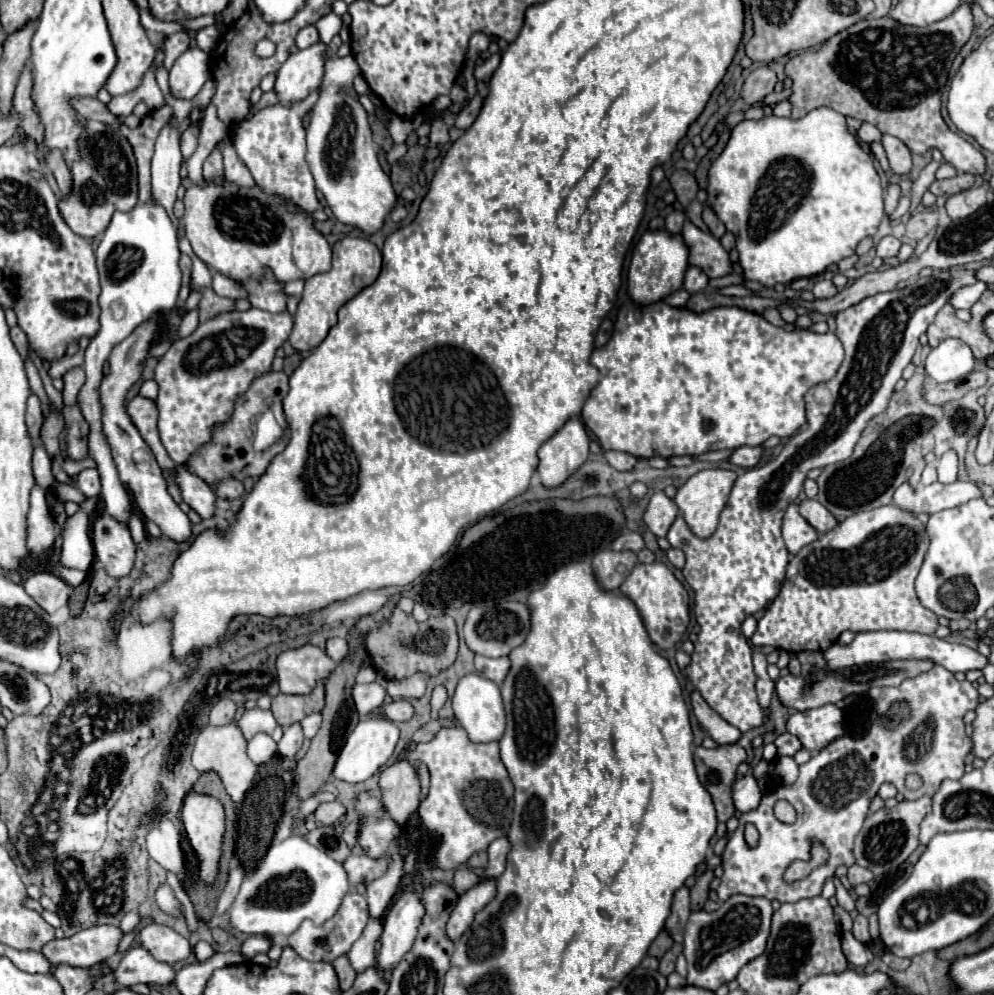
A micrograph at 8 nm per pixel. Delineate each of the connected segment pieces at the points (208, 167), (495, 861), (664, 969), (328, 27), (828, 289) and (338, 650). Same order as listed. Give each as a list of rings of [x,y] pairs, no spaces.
[[[220,144],[214,148],[214,152],[206,158],[204,162],[204,178],[220,178],[224,174],[222,170],[222,152],[220,152]]]
[[[498,838],[490,844],[490,848],[488,848],[488,866],[484,868],[482,880],[488,880],[488,878],[498,880],[502,876],[502,870],[506,866],[508,850],[510,850],[510,844],[508,844],[506,838]]]
[[[674,944],[662,958],[660,958],[660,972],[664,974],[664,976],[668,976],[668,974],[672,974],[674,972],[674,964],[676,964],[676,958],[680,956],[680,952],[682,952],[682,944]]]
[[[330,12],[330,14],[326,14],[324,18],[320,18],[314,26],[318,28],[320,38],[326,40],[326,44],[330,44],[330,40],[332,40],[332,38],[340,32],[340,28],[342,28],[342,18],[340,18],[338,14]]]
[[[828,278],[818,280],[818,282],[814,284],[814,288],[812,288],[814,298],[832,298],[836,292],[838,292],[838,290],[836,290],[836,286],[834,286],[834,284],[832,284],[832,280],[828,280]]]
[[[330,638],[326,644],[326,654],[334,660],[334,662],[342,662],[350,650],[348,650],[348,642],[344,638]]]

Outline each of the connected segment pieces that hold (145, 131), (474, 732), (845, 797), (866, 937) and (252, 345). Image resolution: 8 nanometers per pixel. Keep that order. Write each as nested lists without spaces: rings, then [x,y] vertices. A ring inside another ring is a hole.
[[[162,106],[158,110],[152,110],[142,118],[142,124],[138,128],[128,128],[122,124],[122,134],[128,138],[130,146],[134,148],[136,160],[138,160],[138,186],[140,186],[140,202],[150,200],[150,160],[154,154],[154,142],[158,138],[158,132],[170,122],[172,108]]]
[[[466,674],[464,678],[460,678],[456,686],[456,692],[452,696],[452,708],[458,724],[468,732],[472,742],[492,742],[502,738],[506,720],[504,720],[504,704],[498,684],[490,682],[480,674]]]
[[[934,666],[916,678],[908,678],[898,688],[876,686],[870,688],[868,694],[878,712],[886,712],[894,700],[906,700],[912,710],[910,722],[900,724],[896,730],[884,730],[880,724],[876,724],[864,738],[842,736],[834,740],[800,766],[800,776],[792,786],[776,788],[762,798],[756,810],[742,814],[740,826],[730,834],[722,852],[724,876],[716,890],[722,902],[734,894],[764,896],[782,904],[820,896],[824,882],[834,878],[838,866],[854,864],[854,838],[860,832],[868,806],[882,782],[894,784],[906,800],[916,800],[920,796],[934,796],[944,780],[962,778],[964,758],[972,748],[970,738],[964,732],[962,716],[968,710],[974,710],[978,704],[978,692],[968,680],[958,682],[944,666]],[[908,774],[918,774],[924,784],[918,790],[908,790],[904,784]],[[778,800],[788,800],[796,808],[798,818],[792,826],[786,826],[774,818],[772,808]],[[746,822],[752,822],[760,832],[756,848],[748,848],[744,840]],[[814,840],[824,844],[824,848],[830,852],[824,866],[814,868],[810,876],[800,882],[780,882],[780,868],[786,868],[794,858],[810,860],[810,846]]]
[[[858,914],[858,916],[854,918],[854,928],[852,928],[852,934],[856,936],[856,940],[860,940],[860,942],[864,942],[864,944],[868,944],[868,942],[872,940],[870,930],[868,930],[868,918],[866,918],[866,916]]]
[[[258,308],[246,312],[222,312],[218,320],[210,318],[190,336],[176,340],[160,358],[154,380],[158,384],[156,406],[160,412],[158,430],[168,456],[186,464],[206,442],[218,424],[228,422],[234,402],[262,374],[272,370],[276,350],[292,332],[292,316],[288,312],[270,314]]]

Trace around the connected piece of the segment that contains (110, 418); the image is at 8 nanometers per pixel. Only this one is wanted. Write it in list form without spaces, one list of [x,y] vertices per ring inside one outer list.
[[[154,314],[154,318],[142,322],[142,326],[138,326],[128,338],[118,342],[118,346],[114,346],[114,350],[110,352],[110,356],[108,356],[110,372],[104,374],[104,378],[98,386],[100,404],[102,404],[102,432],[112,450],[112,458],[118,468],[118,476],[120,476],[122,484],[126,484],[128,490],[132,492],[136,506],[142,510],[142,514],[148,520],[152,520],[160,526],[164,536],[168,536],[176,542],[184,542],[186,538],[190,538],[190,520],[178,508],[174,498],[170,496],[162,468],[158,466],[150,446],[146,446],[138,428],[134,426],[134,422],[130,422],[130,416],[126,414],[126,394],[142,378],[142,370],[144,370],[148,352],[162,338],[162,334],[164,334],[164,318],[160,314]]]

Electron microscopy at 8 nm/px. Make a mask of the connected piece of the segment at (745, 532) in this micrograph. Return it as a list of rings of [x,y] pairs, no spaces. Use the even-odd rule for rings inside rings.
[[[934,270],[932,276],[916,278],[904,290],[878,292],[838,312],[836,336],[844,346],[846,358],[832,380],[816,384],[806,392],[808,428],[796,432],[774,460],[738,476],[722,510],[718,530],[710,538],[700,540],[690,536],[682,516],[670,526],[666,538],[672,548],[680,548],[686,554],[682,574],[694,590],[694,616],[700,624],[686,676],[700,690],[708,706],[740,732],[764,726],[770,716],[770,710],[760,706],[754,690],[752,648],[740,632],[740,624],[764,610],[780,592],[790,556],[780,536],[788,504],[798,498],[806,474],[812,468],[824,468],[852,456],[866,424],[888,406],[894,386],[902,378],[902,370],[912,362],[920,346],[918,338],[956,290],[976,282],[976,270]]]

